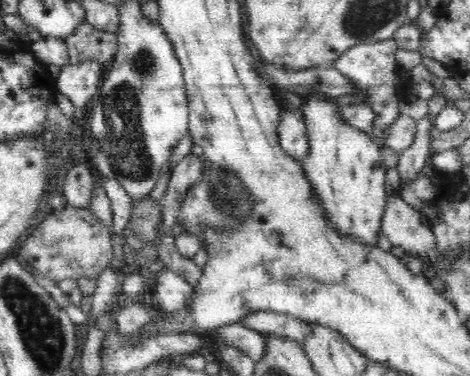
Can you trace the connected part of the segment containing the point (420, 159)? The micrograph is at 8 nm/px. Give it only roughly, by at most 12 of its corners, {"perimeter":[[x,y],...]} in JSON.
{"perimeter":[[434,115],[416,122],[410,147],[399,153],[400,183],[409,184],[430,155]]}

